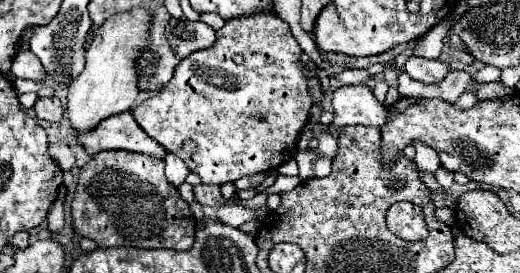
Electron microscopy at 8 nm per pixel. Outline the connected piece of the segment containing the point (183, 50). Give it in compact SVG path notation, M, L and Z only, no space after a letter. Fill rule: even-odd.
M171 18L167 26L167 40L173 46L173 52L185 58L201 48L209 48L215 42L215 30L199 20L191 22Z

